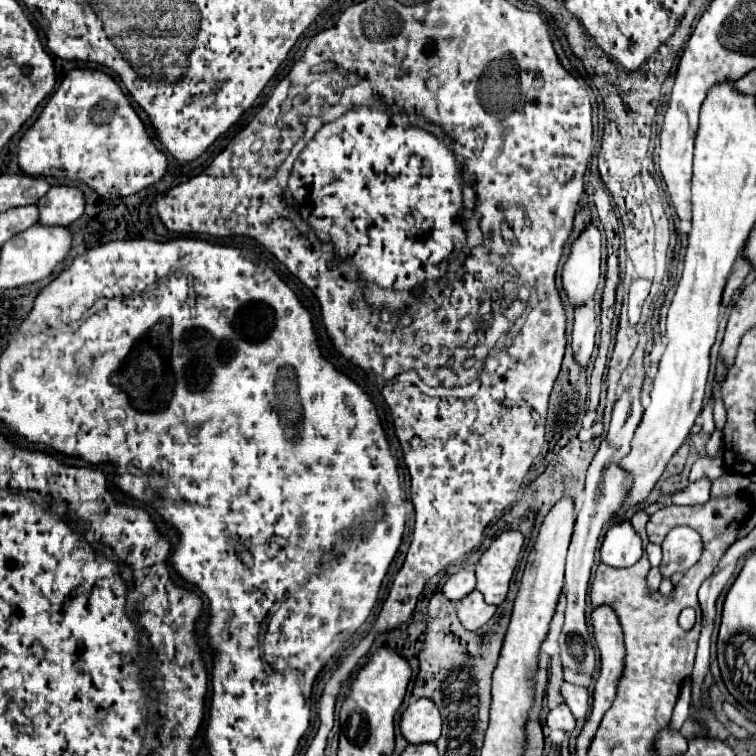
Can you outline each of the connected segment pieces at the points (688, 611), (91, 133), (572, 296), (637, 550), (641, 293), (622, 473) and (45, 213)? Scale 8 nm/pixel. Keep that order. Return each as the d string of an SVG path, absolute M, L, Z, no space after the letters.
M685 608L679 615L678 618L680 626L685 630L689 631L693 628L696 622L695 610L692 608Z
M73 68L69 70L59 88L53 92L35 124L23 134L19 142L19 168L31 176L61 176L69 180L83 180L103 198L129 196L151 184L155 184L167 172L167 156L157 148L155 140L147 132L137 110L123 94L113 76L97 68Z
M589 224L587 230L573 242L571 254L563 266L563 290L573 308L585 306L599 284L601 264L601 234L597 226Z
M629 520L613 524L601 546L601 560L613 568L627 568L633 566L643 554L641 536L635 532Z
M639 278L634 280L631 288L629 288L628 316L632 326L639 322L643 302L649 294L649 285L652 285L652 280Z
M631 388L625 390L623 396L615 402L611 426L587 470L585 480L585 498L581 502L581 510L575 520L575 532L569 544L567 554L567 570L565 570L565 594L567 594L567 608L565 608L565 624L559 636L559 648L561 648L561 664L569 670L579 670L589 676L595 672L595 648L593 648L593 632L587 622L587 594L589 594L589 578L591 568L595 562L595 550L601 536L601 530L607 520L613 520L613 516L623 508L623 502L627 500L627 494L633 488L631 474L619 466L619 462L631 452L631 440L635 436L635 430L643 418L643 406L639 402L639 390Z
M53 186L37 206L41 224L69 226L85 212L85 196L77 186Z

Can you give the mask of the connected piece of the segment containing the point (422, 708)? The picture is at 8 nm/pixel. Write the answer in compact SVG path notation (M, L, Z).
M413 700L401 714L401 732L411 744L437 742L441 736L441 714L433 700Z

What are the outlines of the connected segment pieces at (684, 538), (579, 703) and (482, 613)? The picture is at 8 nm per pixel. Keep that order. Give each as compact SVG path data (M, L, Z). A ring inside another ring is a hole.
M673 528L663 540L661 576L671 578L675 572L687 572L703 554L703 540L693 528Z
M563 684L561 688L561 694L567 702L567 706L571 708L573 716L577 720L585 720L587 714L589 714L589 694L585 688L577 688L577 686L571 686L571 684Z
M473 590L467 598L463 598L457 604L457 614L461 624L467 630L479 630L493 614L495 614L497 606L491 606L483 600L483 594L479 594L477 590Z

